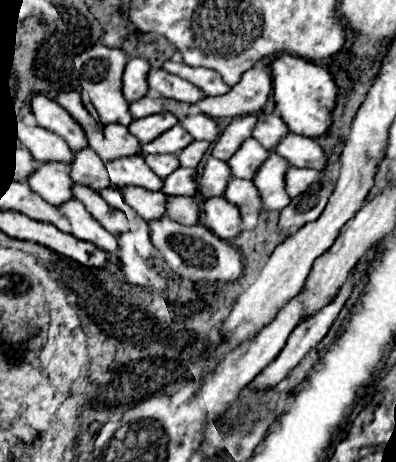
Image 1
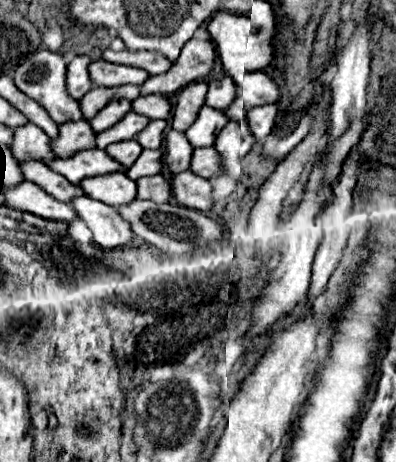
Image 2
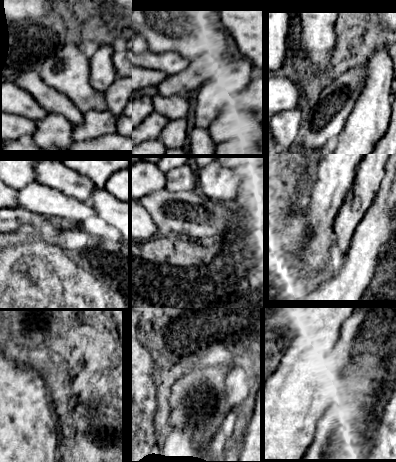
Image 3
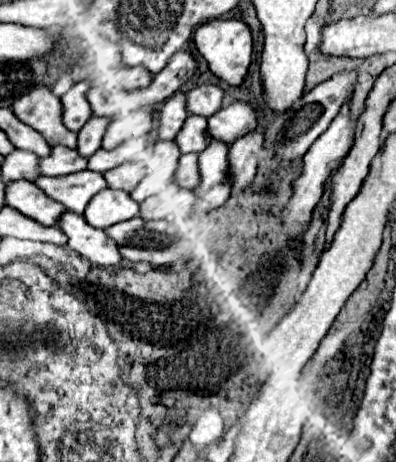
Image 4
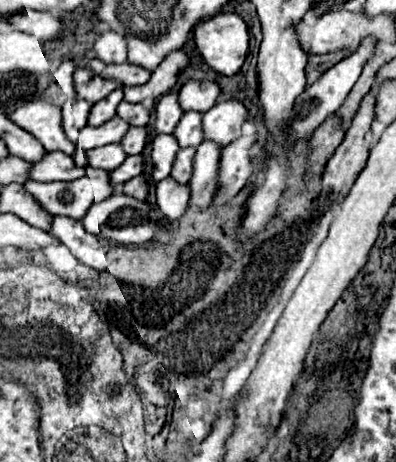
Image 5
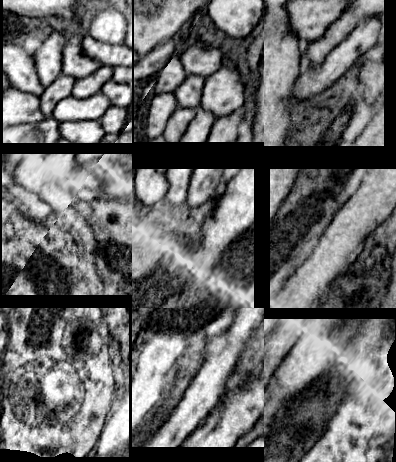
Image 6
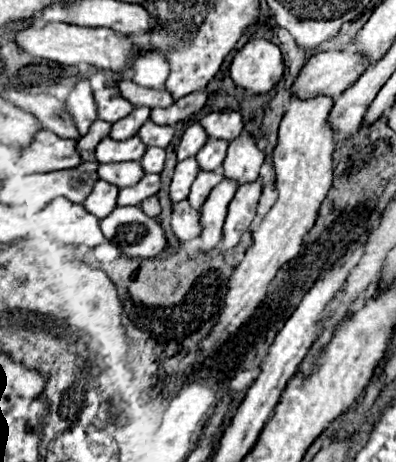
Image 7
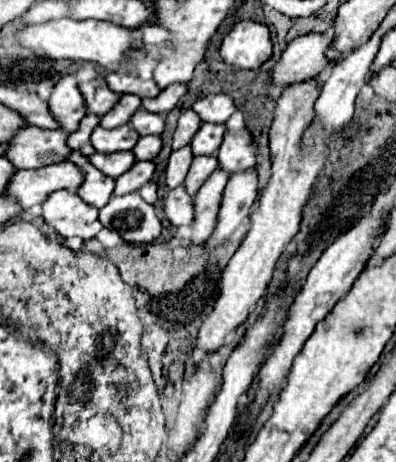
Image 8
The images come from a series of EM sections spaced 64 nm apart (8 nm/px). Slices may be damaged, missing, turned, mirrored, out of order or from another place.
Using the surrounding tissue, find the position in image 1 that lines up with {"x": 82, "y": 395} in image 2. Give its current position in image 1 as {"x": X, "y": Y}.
{"x": 53, "y": 416}

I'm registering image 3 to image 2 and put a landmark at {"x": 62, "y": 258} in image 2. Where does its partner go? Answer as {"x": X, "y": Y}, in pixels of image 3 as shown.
{"x": 95, "y": 259}

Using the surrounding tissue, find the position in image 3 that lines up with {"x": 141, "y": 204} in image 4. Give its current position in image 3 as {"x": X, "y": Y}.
{"x": 163, "y": 174}

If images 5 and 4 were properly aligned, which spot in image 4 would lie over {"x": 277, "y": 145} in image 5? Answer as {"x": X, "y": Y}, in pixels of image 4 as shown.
{"x": 279, "y": 152}

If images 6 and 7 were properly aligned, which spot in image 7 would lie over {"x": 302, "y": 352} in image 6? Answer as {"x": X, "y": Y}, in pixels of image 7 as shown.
{"x": 329, "y": 378}

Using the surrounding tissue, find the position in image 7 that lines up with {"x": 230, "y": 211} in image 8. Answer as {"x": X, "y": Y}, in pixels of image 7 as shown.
{"x": 229, "y": 229}

